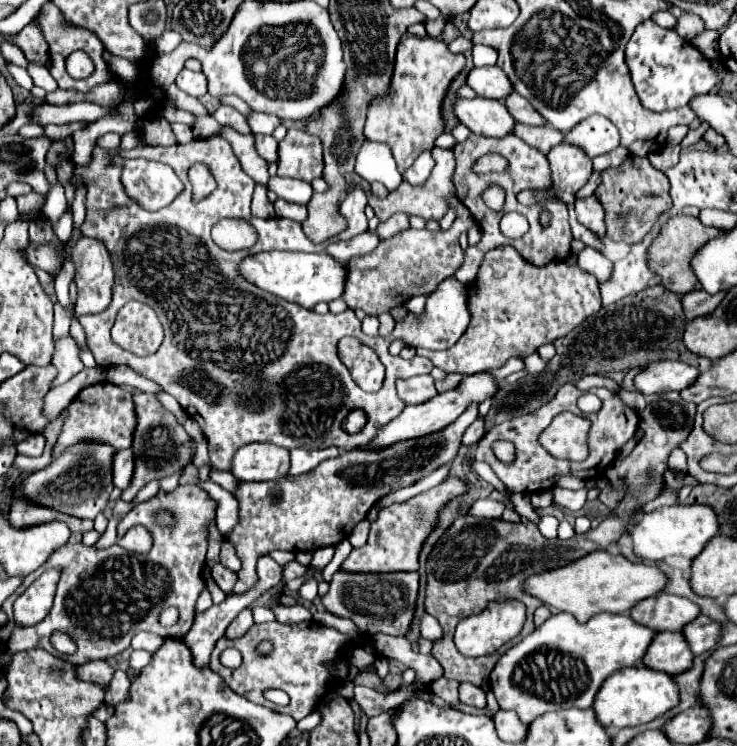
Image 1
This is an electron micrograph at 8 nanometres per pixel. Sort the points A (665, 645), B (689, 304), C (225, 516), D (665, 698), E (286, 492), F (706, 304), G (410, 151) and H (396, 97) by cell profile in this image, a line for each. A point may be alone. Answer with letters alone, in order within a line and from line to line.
A
B F
C
D
E
G H

